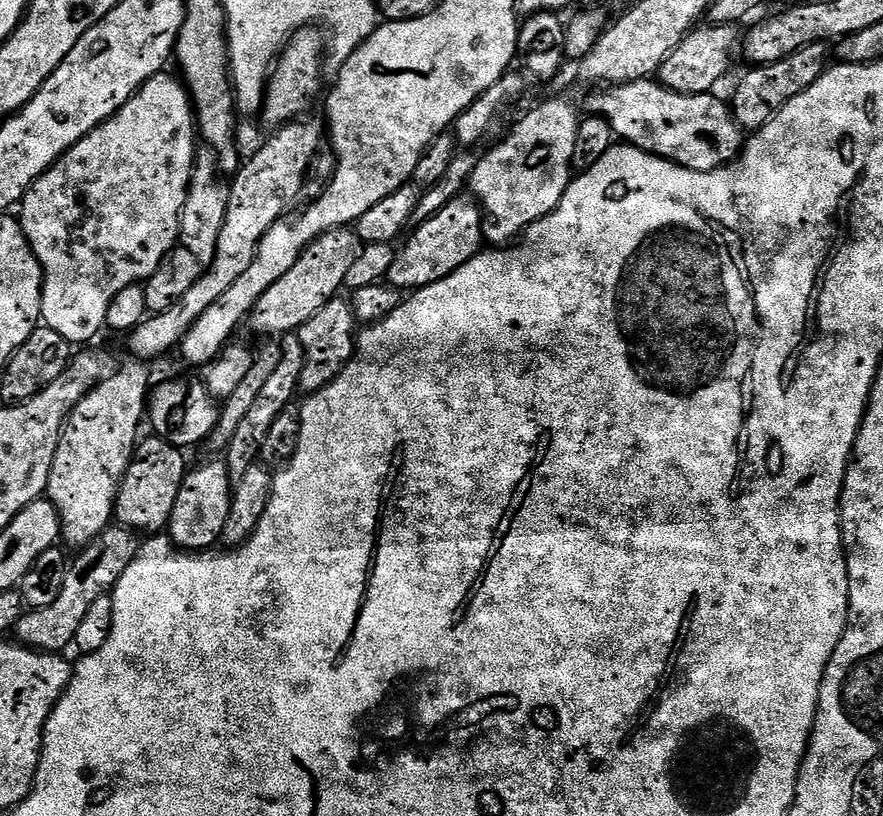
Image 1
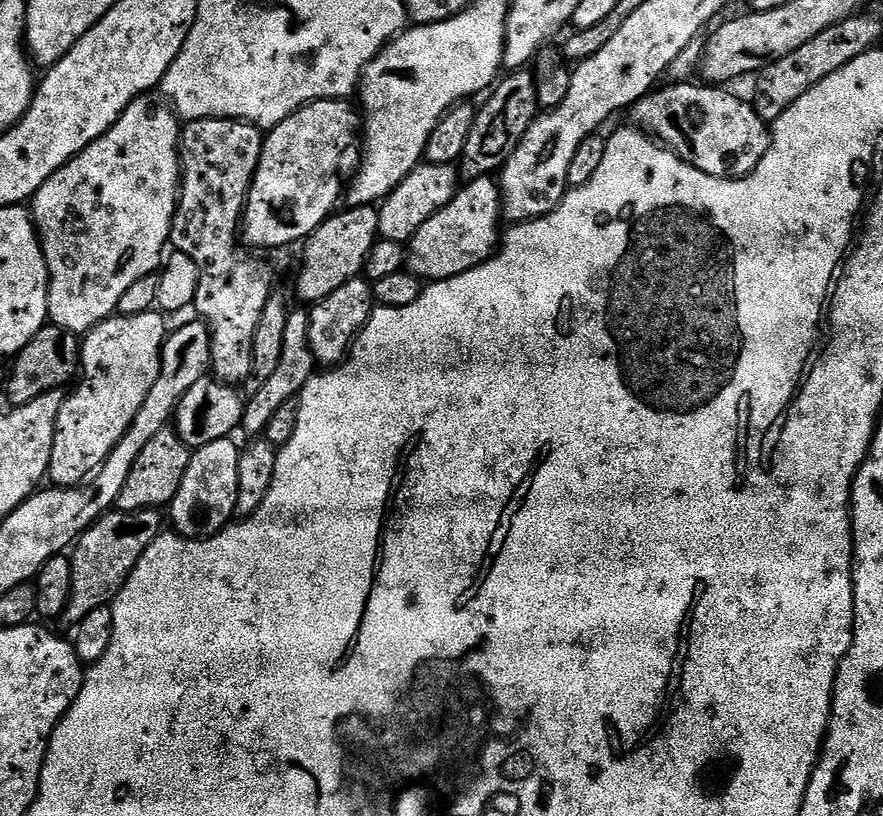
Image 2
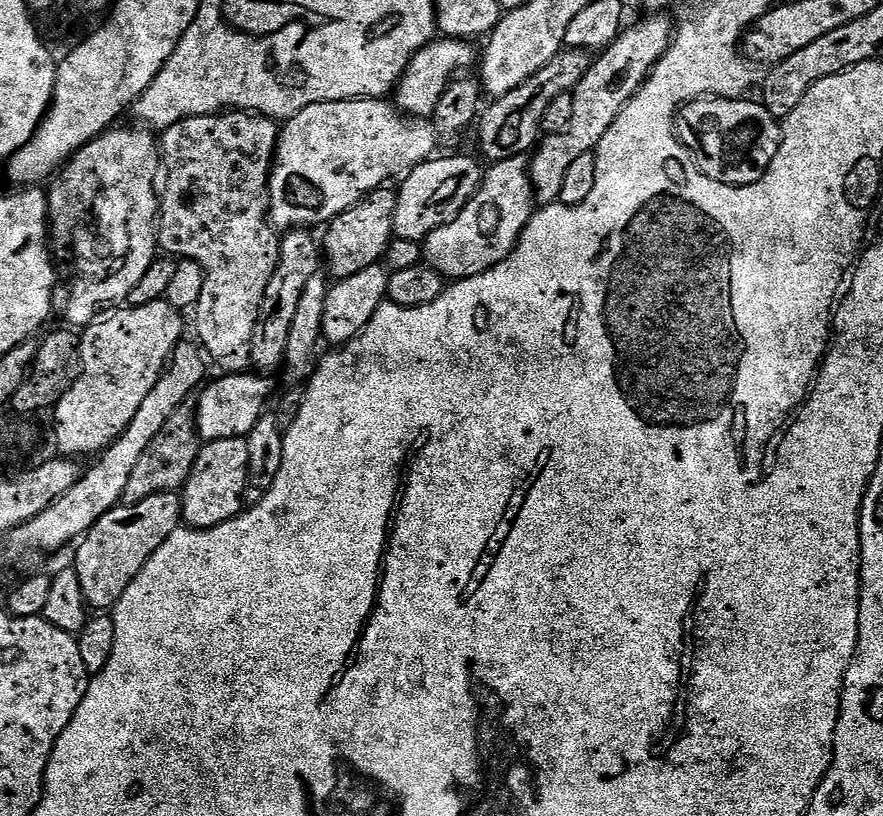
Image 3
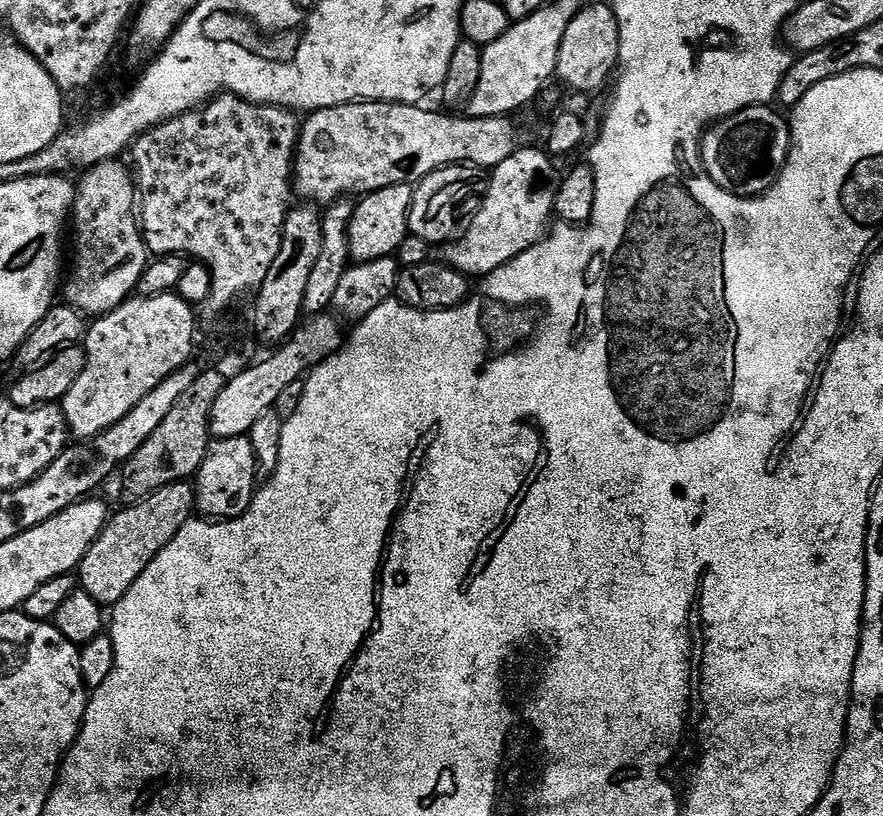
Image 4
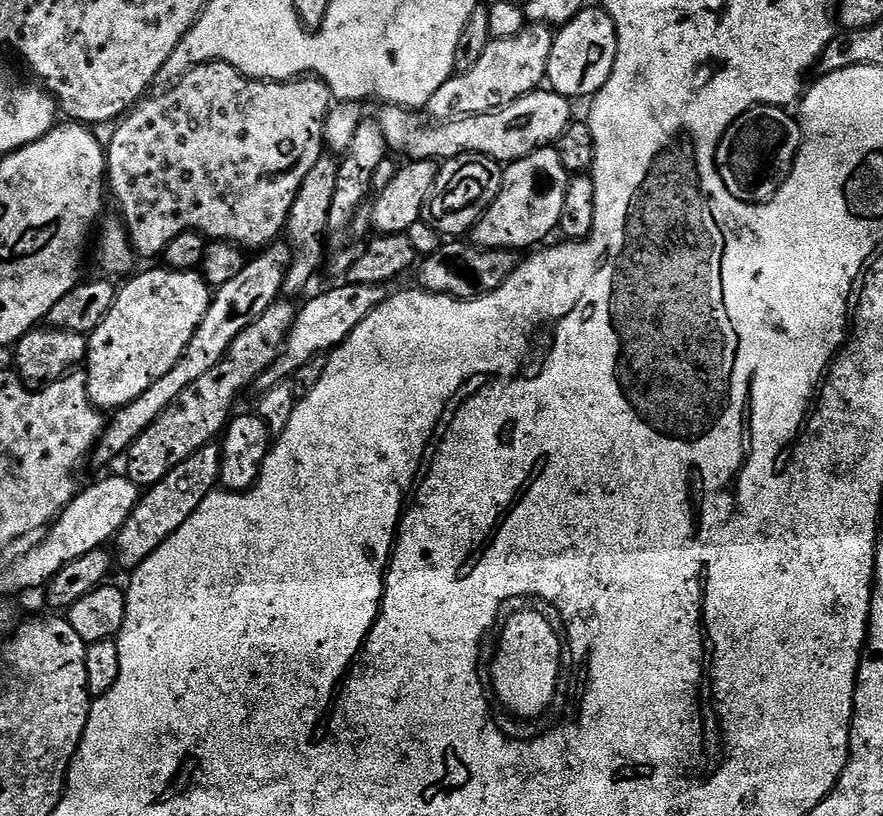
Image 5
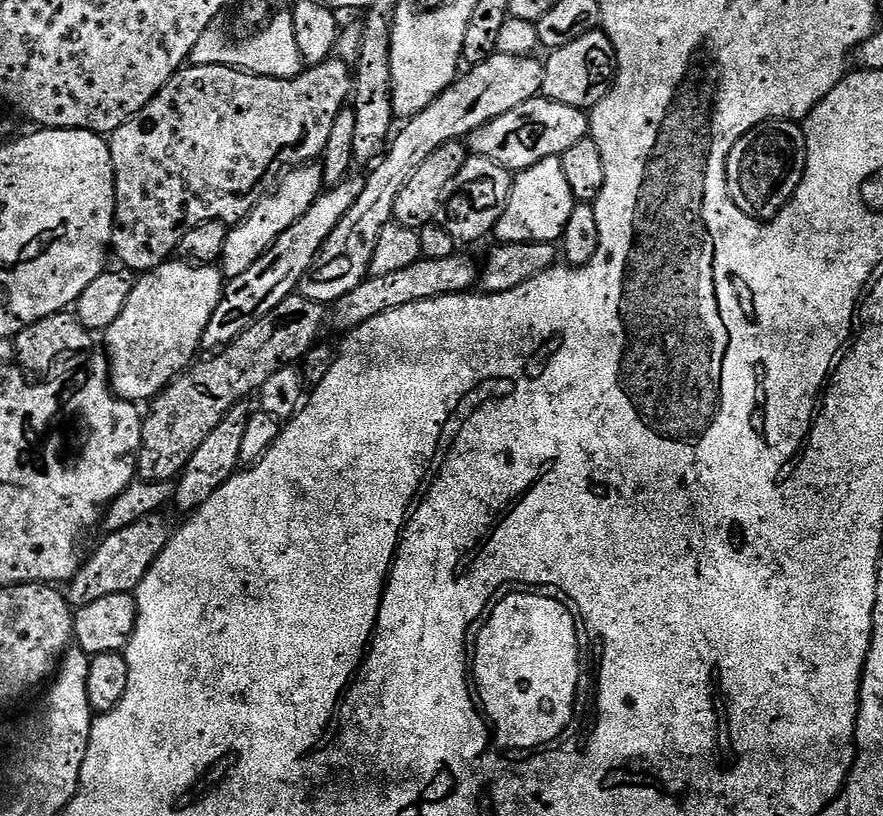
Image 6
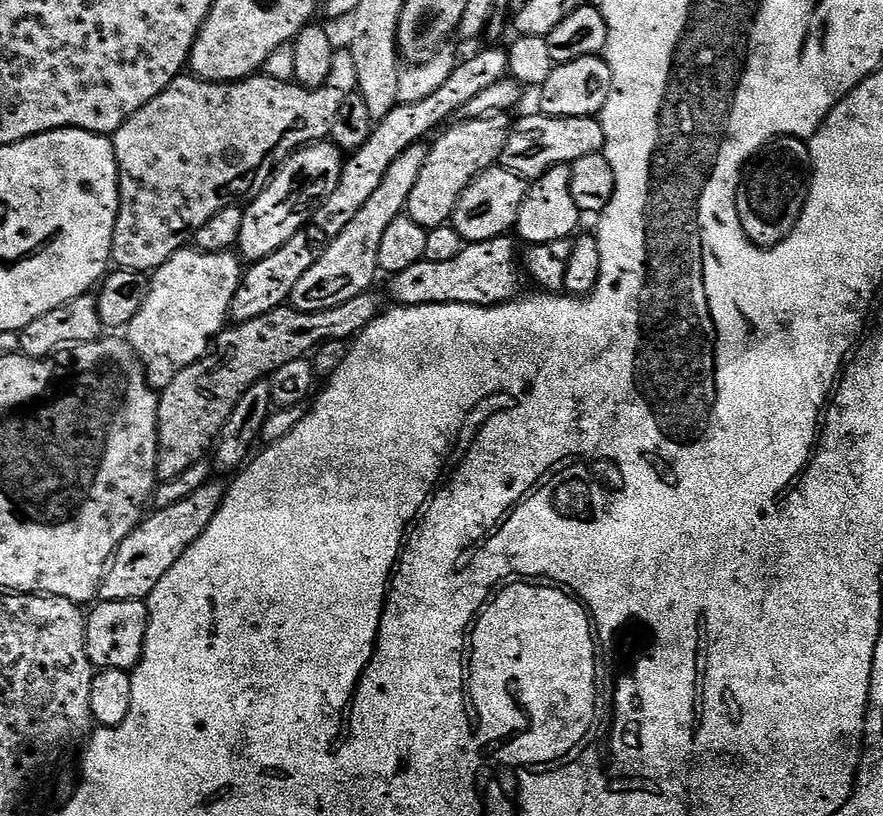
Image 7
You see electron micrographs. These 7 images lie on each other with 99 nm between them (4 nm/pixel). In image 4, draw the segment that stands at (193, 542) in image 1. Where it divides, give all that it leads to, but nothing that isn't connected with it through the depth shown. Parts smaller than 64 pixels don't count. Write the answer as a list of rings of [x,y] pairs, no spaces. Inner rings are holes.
[[[248,436],[216,438],[208,445],[208,453],[194,480],[196,508],[205,517],[231,520],[252,505],[258,491],[256,451]]]

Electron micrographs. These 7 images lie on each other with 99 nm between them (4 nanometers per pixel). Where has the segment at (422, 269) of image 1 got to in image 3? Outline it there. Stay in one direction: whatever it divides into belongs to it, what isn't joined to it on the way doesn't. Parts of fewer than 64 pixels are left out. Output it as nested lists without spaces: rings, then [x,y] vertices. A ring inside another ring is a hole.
[[[528,156],[495,161],[483,173],[480,188],[462,214],[446,226],[434,230],[422,241],[422,260],[449,281],[474,278],[502,262],[516,249],[520,235],[534,213],[532,173]]]

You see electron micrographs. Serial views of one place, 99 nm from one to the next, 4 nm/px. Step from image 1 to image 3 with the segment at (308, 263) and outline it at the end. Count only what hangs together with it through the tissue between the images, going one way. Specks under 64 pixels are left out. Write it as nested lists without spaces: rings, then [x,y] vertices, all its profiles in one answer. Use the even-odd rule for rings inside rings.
[[[385,186],[368,193],[354,207],[340,216],[335,216],[327,225],[325,236],[322,236],[322,252],[326,257],[326,272],[333,281],[350,278],[366,266],[381,263],[384,251],[394,239],[396,230],[396,192]]]

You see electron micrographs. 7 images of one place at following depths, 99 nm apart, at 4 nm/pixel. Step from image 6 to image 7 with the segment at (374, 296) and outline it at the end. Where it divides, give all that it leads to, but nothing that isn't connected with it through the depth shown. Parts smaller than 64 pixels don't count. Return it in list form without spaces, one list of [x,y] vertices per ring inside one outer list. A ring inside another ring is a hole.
[[[505,234],[498,238],[490,238],[489,240],[483,240],[477,244],[465,243],[462,254],[458,254],[458,258],[453,258],[451,262],[430,262],[429,260],[422,259],[414,266],[410,266],[410,270],[402,270],[395,273],[391,277],[392,280],[388,284],[388,292],[393,296],[395,303],[400,306],[422,306],[423,304],[465,304],[466,306],[482,306],[483,308],[493,308],[496,304],[506,304],[509,300],[517,299],[521,295],[520,292],[520,276],[522,277],[522,264],[518,259],[518,252],[516,256],[516,244],[517,241],[513,239],[511,235]]]

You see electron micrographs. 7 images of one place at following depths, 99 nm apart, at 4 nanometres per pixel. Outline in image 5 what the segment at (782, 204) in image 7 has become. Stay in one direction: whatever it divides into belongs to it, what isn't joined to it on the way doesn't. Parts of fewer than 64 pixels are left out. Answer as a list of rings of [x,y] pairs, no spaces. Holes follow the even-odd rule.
[[[768,108],[745,119],[735,131],[729,130],[720,139],[716,167],[720,170],[726,190],[730,190],[730,194],[744,204],[767,204],[788,181],[802,139],[799,119],[795,115],[787,116],[788,114],[779,108]]]

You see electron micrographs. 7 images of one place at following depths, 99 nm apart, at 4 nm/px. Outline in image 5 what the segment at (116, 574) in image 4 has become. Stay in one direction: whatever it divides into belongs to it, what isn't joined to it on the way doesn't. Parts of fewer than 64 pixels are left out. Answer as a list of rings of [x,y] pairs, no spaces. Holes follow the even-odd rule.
[[[216,442],[200,448],[141,495],[129,520],[114,537],[115,563],[117,560],[127,570],[135,570],[147,556],[158,550],[158,546],[162,546],[171,532],[176,532],[178,526],[194,514],[194,510],[198,510],[198,506],[202,506],[204,499],[220,484],[220,449],[221,445]]]

